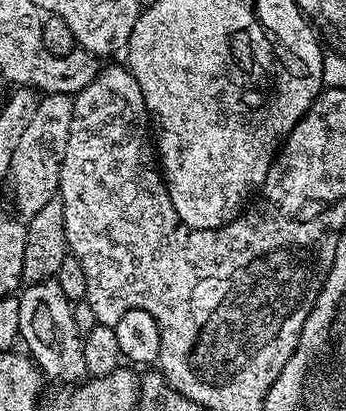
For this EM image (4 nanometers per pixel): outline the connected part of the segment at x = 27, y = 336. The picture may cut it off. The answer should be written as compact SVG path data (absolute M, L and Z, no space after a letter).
M57 279L27 285L19 295L19 339L26 344L28 354L47 377L58 378L64 384L83 381L88 374L84 359L83 335L80 335L73 318L72 301L64 294Z

